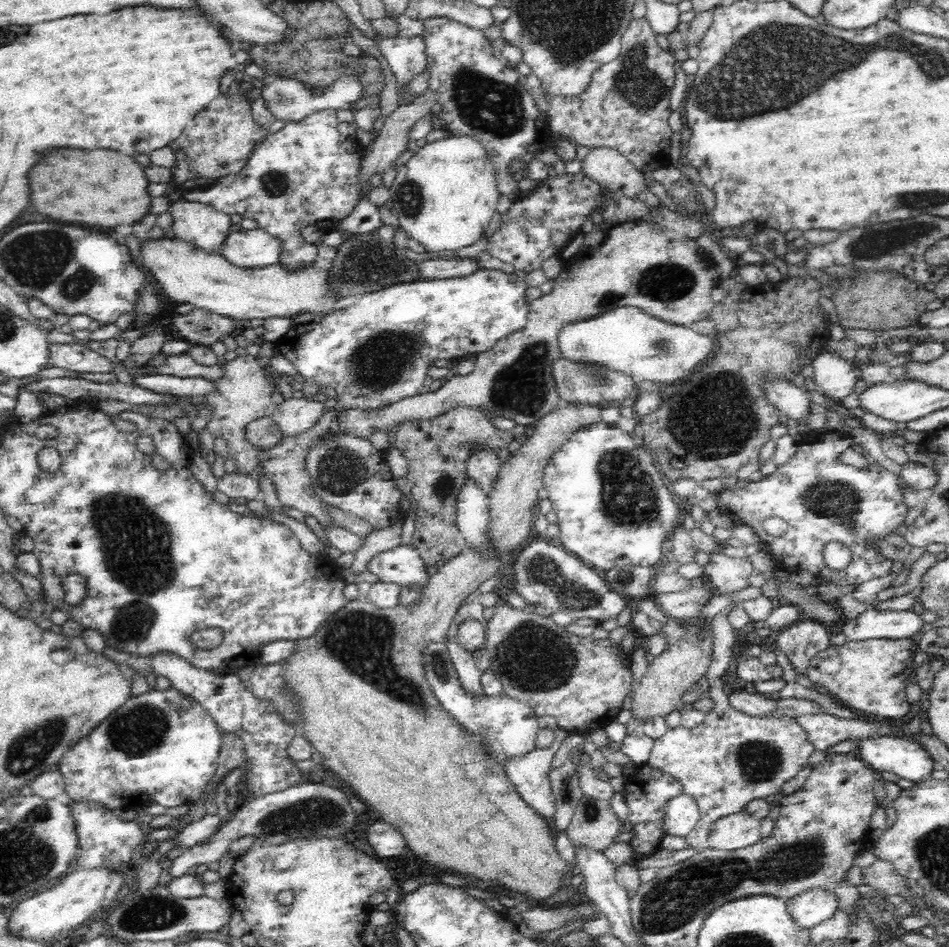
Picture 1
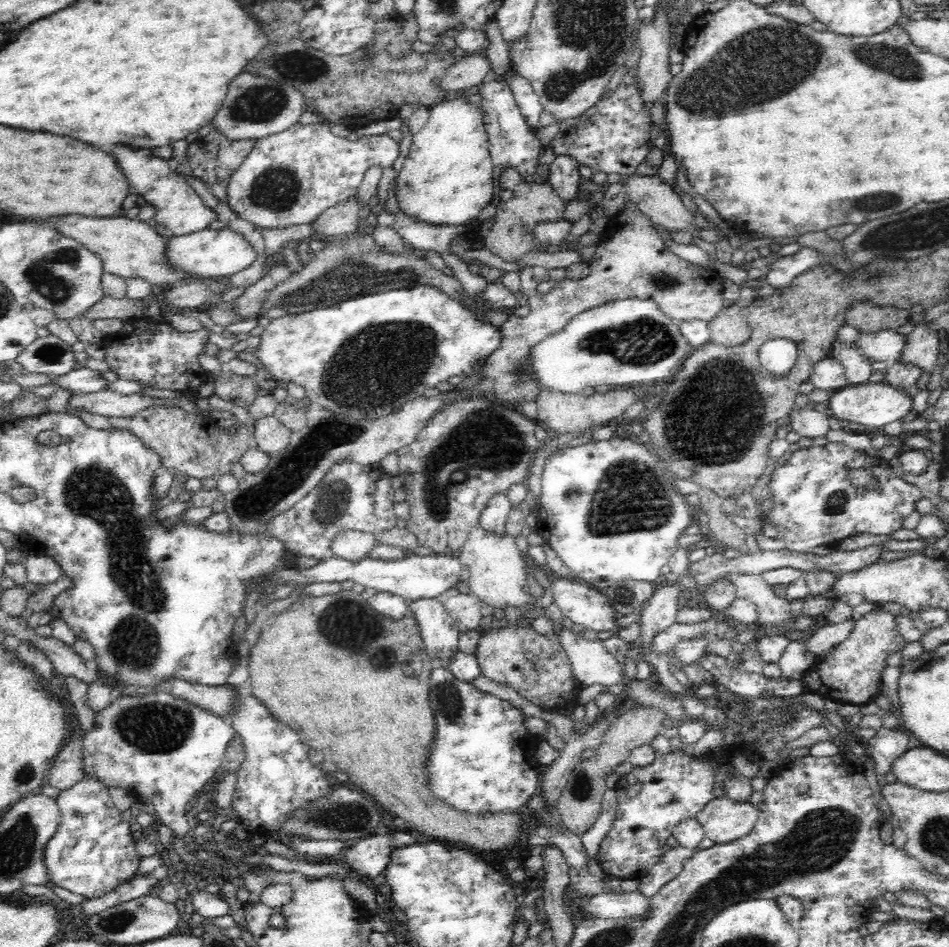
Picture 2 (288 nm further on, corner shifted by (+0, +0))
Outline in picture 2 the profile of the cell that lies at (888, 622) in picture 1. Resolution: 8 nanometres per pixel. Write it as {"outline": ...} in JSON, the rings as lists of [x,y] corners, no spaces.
{"outline":[[[852,618],[838,624],[826,624],[820,630],[816,630],[816,634],[808,640],[808,646],[812,648],[812,652],[816,652],[816,656],[820,656],[824,650],[840,646],[848,638],[852,638],[856,628],[858,628],[858,620]]]}

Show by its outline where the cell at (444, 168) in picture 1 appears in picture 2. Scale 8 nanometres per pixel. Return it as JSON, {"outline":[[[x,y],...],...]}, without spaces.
{"outline":[[[464,98],[448,100],[430,110],[428,124],[414,136],[410,152],[394,180],[398,208],[400,214],[414,222],[434,228],[448,226],[462,234],[462,228],[478,220],[478,214],[490,206],[494,196],[496,176],[492,174],[494,162],[486,128],[476,104],[468,104]]]}

